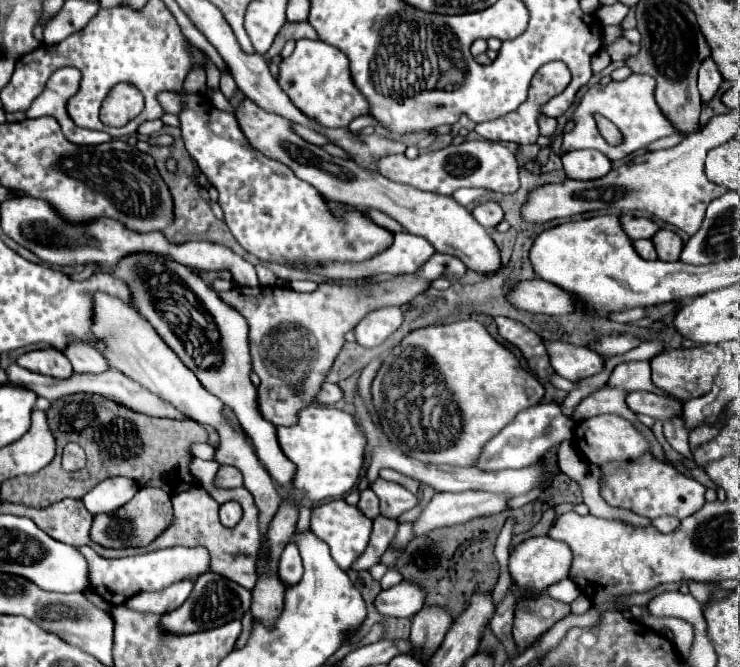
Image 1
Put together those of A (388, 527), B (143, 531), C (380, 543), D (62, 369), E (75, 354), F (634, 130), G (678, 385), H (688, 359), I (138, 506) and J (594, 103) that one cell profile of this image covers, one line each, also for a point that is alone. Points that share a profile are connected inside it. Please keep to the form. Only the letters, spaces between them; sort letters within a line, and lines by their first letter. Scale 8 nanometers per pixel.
A C
B I
D
E
F J
G H

